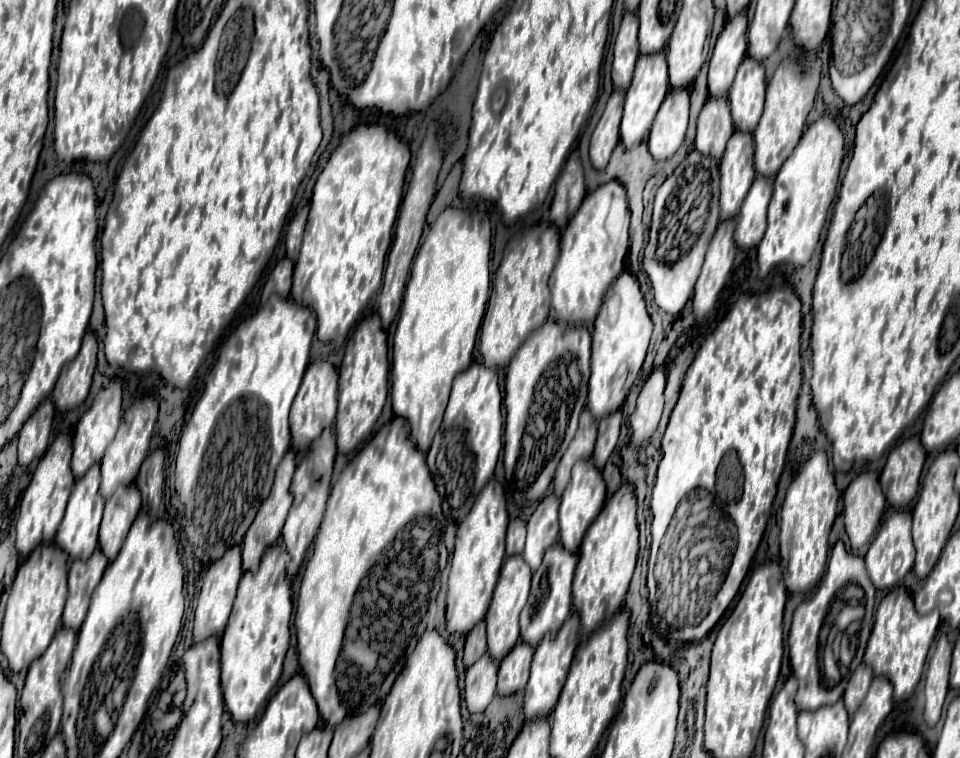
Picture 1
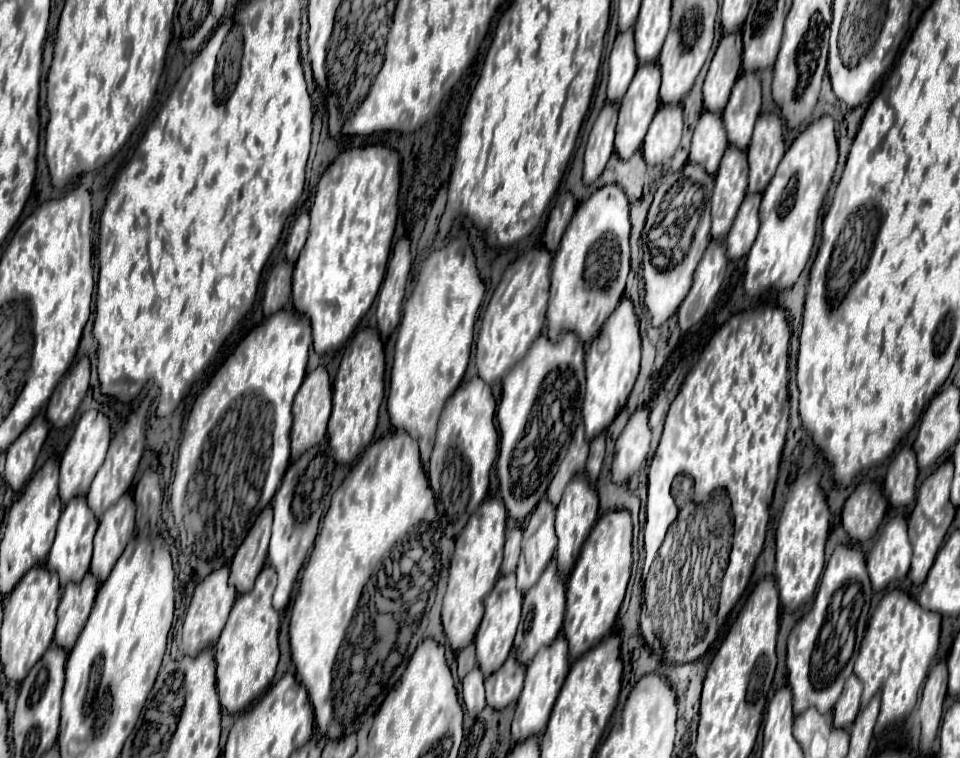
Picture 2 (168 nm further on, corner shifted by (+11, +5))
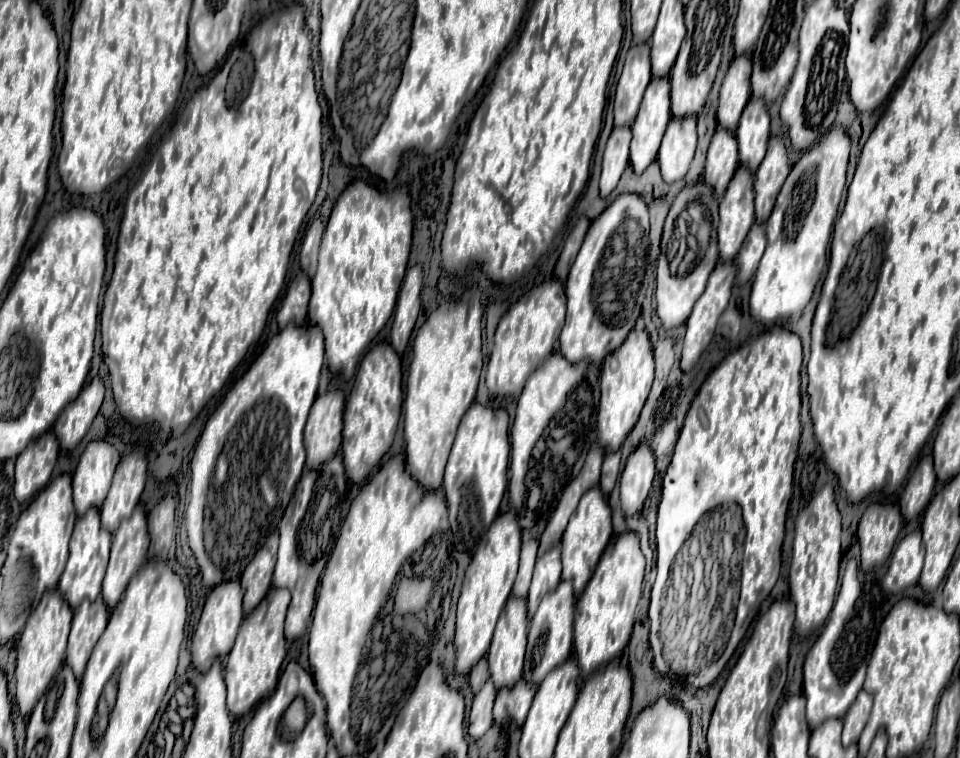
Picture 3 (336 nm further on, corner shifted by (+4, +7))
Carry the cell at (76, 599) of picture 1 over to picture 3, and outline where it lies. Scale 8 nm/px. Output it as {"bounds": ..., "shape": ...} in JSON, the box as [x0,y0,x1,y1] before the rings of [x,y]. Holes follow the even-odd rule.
{"bounds":[65,600,109,680],"shape":[[[103,600],[83,602],[75,610],[65,664],[75,672],[77,680],[81,680],[89,654],[93,652],[93,646],[99,642],[101,634],[105,632],[107,622],[109,622],[109,610],[103,604]]]}

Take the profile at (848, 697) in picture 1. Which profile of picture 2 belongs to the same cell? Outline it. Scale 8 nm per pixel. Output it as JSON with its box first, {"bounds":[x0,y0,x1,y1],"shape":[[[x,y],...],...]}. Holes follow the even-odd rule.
{"bounds":[834,676,862,728],"shape":[[[850,676],[846,680],[846,688],[842,690],[842,696],[838,698],[838,704],[834,706],[834,726],[836,728],[848,728],[858,710],[860,710],[860,694],[862,694],[862,684],[856,676]]]}

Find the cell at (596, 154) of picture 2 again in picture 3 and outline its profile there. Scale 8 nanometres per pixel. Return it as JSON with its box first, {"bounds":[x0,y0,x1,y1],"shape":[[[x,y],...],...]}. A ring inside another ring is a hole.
{"bounds":[601,128,631,198],"shape":[[[613,128],[607,148],[603,154],[603,172],[601,172],[601,196],[607,198],[617,188],[617,182],[625,168],[629,166],[629,142],[631,142],[631,128]]]}

